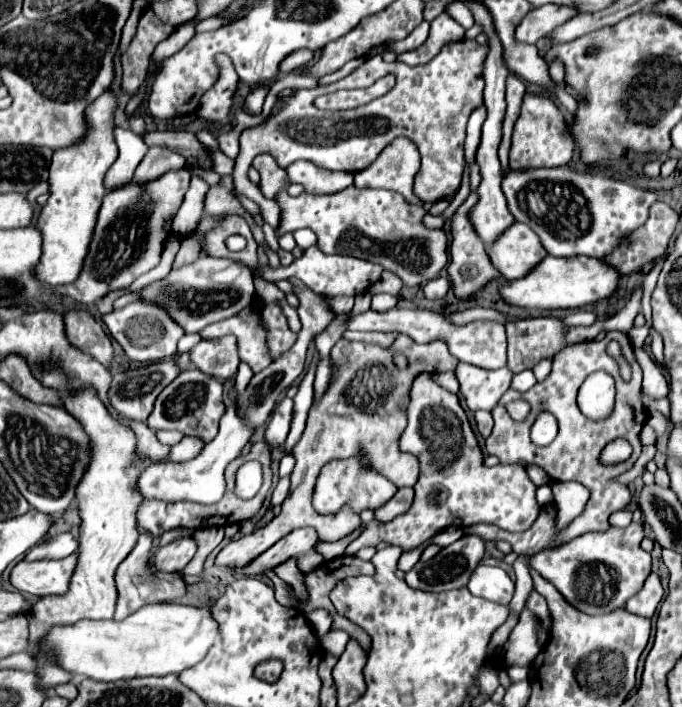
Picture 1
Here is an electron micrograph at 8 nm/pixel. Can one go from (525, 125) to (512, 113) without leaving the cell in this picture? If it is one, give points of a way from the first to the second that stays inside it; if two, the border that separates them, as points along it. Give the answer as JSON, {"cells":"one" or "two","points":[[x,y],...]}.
{"cells":"two","points":[[510,169],[509,151],[512,143],[513,127],[515,121],[519,118],[522,100],[524,94],[526,94]]}

